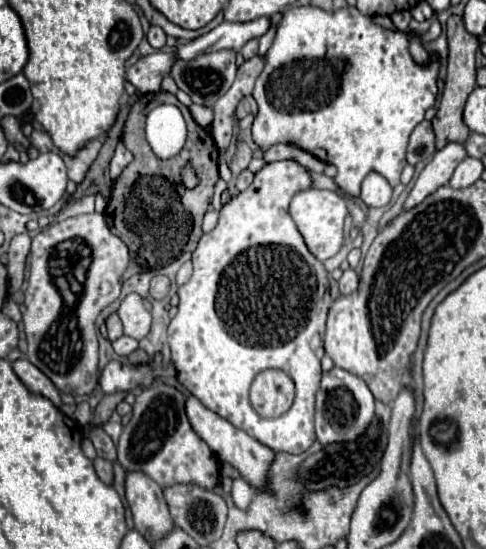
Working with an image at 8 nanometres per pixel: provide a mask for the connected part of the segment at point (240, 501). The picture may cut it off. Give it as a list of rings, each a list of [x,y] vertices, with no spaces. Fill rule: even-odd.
[[[237,478],[233,480],[233,488],[231,488],[231,498],[235,502],[237,508],[245,510],[249,504],[251,504],[251,498],[253,498],[253,488],[247,486],[247,482],[243,478]]]

